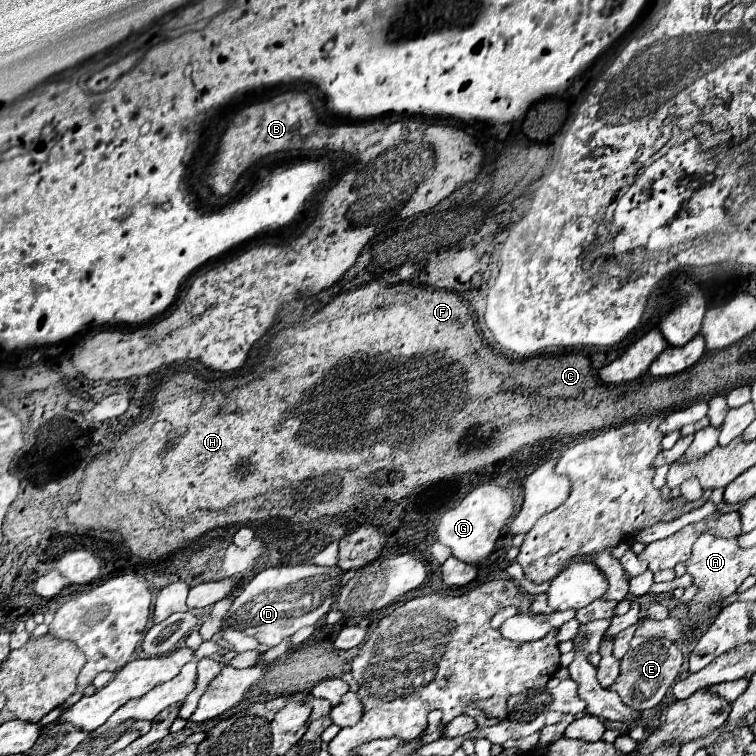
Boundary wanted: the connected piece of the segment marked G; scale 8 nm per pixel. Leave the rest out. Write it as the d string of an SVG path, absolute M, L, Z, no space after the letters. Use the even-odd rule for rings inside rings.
M483 484L473 488L455 508L451 508L437 526L437 540L451 548L453 556L469 564L481 564L495 548L501 528L513 516L511 494L497 484Z

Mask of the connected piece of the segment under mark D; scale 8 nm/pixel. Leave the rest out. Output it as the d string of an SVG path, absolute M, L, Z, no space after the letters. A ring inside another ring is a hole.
M299 564L299 566L279 566L267 568L259 572L243 592L233 600L227 616L225 628L235 628L253 636L259 644L277 646L283 638L291 636L303 626L315 624L321 616L325 616L335 604L341 588L343 588L343 570L337 566L315 566L315 564ZM291 610L303 610L307 620L295 620Z

